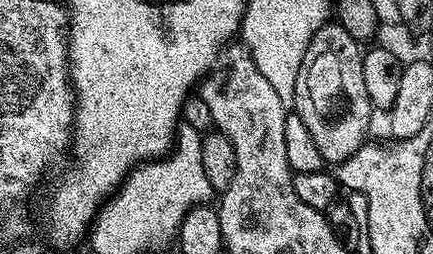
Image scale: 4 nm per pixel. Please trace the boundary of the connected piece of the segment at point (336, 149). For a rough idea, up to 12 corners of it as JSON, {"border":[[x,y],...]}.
{"border":[[316,32],[294,99],[324,161],[369,140],[374,110],[361,42]]}

